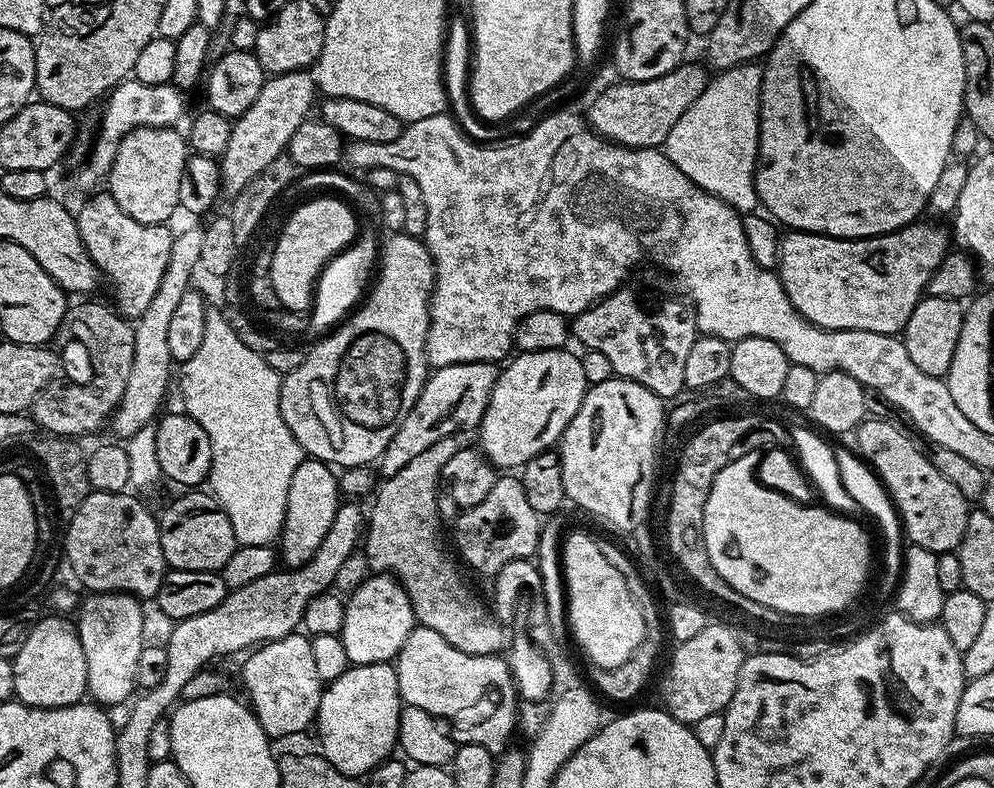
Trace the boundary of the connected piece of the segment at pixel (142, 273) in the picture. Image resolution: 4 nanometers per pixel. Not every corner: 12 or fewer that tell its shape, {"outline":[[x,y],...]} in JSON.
{"outline":[[100,190],[75,213],[115,311],[150,306],[170,262],[168,224],[130,218]]}

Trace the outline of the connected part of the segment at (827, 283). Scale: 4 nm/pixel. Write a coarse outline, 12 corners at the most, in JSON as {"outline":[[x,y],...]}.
{"outline":[[939,223],[863,240],[789,231],[808,323],[903,333],[950,251]]}

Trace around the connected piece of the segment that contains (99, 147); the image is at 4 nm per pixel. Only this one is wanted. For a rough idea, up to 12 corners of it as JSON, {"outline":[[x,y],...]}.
{"outline":[[129,78],[103,101],[100,133],[75,169],[80,188],[107,177],[135,128],[170,128],[184,116],[175,84]]}

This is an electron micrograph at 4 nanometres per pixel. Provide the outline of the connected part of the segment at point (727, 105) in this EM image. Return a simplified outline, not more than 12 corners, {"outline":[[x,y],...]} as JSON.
{"outline":[[764,69],[715,75],[662,151],[736,212],[758,208]]}

